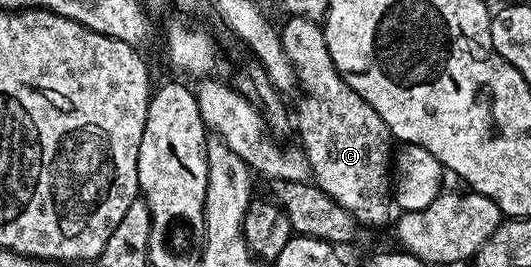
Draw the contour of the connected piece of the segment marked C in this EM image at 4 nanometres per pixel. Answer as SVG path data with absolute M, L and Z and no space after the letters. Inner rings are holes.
M289 16L287 20L284 29L282 25L279 30L280 42L296 73L296 85L304 92L304 98L300 101L300 114L294 117L294 129L300 132L299 144L308 159L311 180L319 189L326 191L334 203L354 215L357 226L384 225L388 216L390 221L394 213L390 184L390 170L394 165L393 135L386 123L382 123L382 115L378 115L378 111L374 111L374 107L370 107L370 103L366 103L358 91L351 89L334 67L321 22L296 16Z

